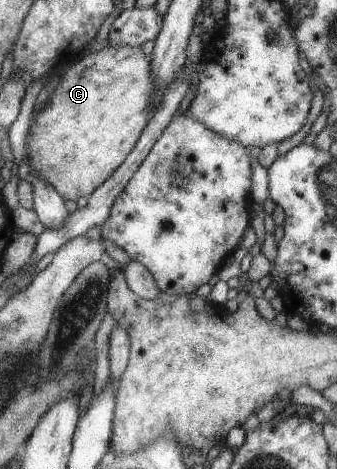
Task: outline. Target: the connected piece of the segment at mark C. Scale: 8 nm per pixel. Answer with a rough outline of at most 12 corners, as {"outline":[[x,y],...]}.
{"outline":[[105,45],[34,113],[31,169],[88,198],[150,122],[152,55]]}

